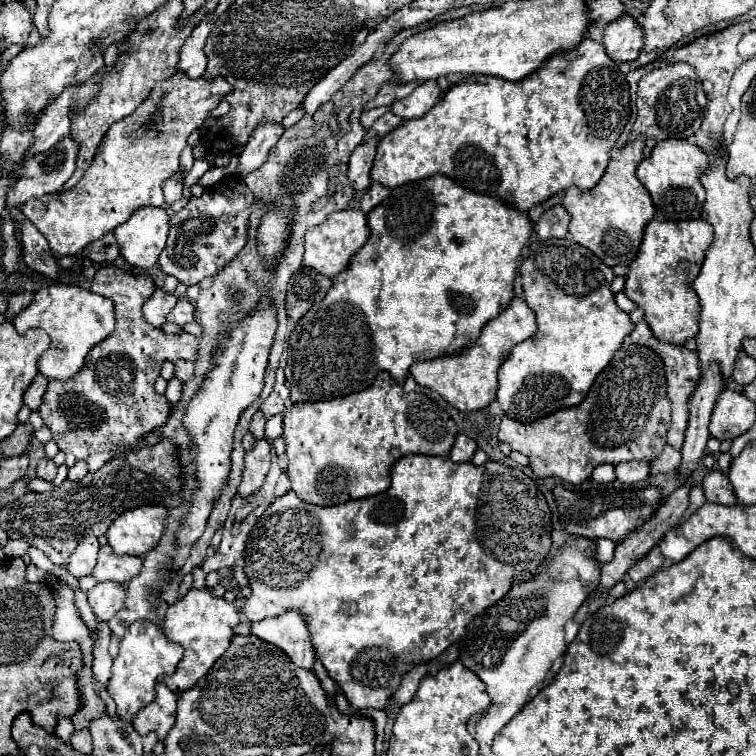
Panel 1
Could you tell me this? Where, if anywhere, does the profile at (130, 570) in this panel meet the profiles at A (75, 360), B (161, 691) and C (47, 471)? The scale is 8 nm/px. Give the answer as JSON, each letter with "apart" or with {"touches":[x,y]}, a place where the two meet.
{"A":"apart","B":"apart","C":"apart"}

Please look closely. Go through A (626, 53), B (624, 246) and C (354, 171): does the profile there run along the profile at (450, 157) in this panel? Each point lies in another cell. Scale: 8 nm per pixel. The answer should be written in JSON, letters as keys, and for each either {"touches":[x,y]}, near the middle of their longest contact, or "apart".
{"A":{"touches":[607,54]},"B":{"touches":[600,178]},"C":{"touches":[374,159]}}

